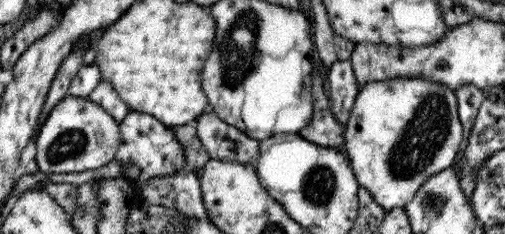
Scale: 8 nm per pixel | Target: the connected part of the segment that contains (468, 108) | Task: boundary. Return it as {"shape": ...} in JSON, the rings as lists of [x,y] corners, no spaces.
{"shape":[[[471,84],[458,87],[454,93],[459,109],[458,118],[462,124],[462,141],[466,143],[483,102],[484,93],[483,89]]]}

